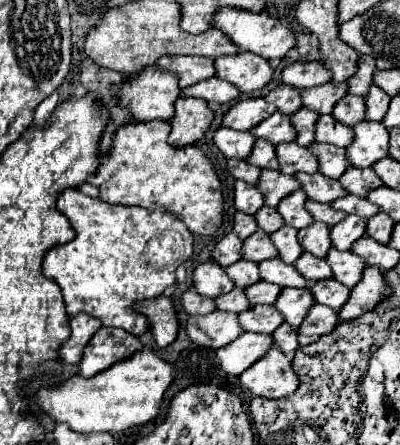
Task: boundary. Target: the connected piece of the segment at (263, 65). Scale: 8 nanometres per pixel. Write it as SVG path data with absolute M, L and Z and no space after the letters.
M252 52L216 58L216 76L234 84L240 92L254 92L272 80L274 70L268 60Z

